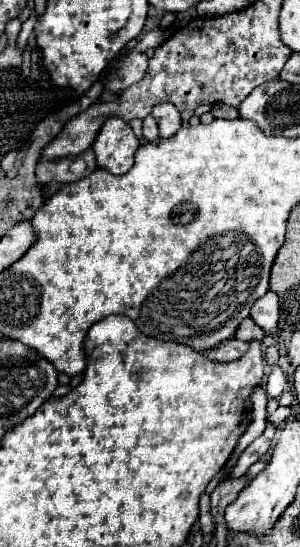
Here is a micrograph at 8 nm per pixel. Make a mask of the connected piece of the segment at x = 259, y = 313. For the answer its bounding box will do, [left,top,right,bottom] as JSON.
[250,291,282,343]

